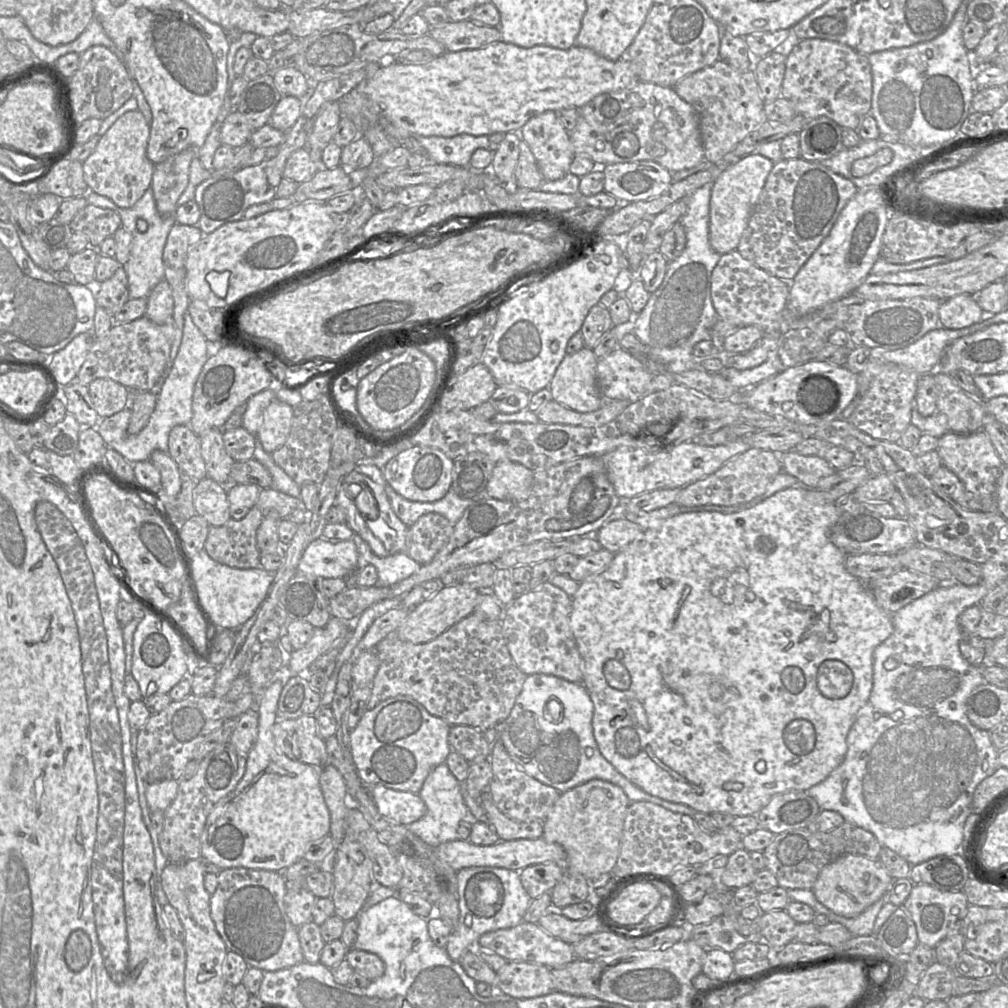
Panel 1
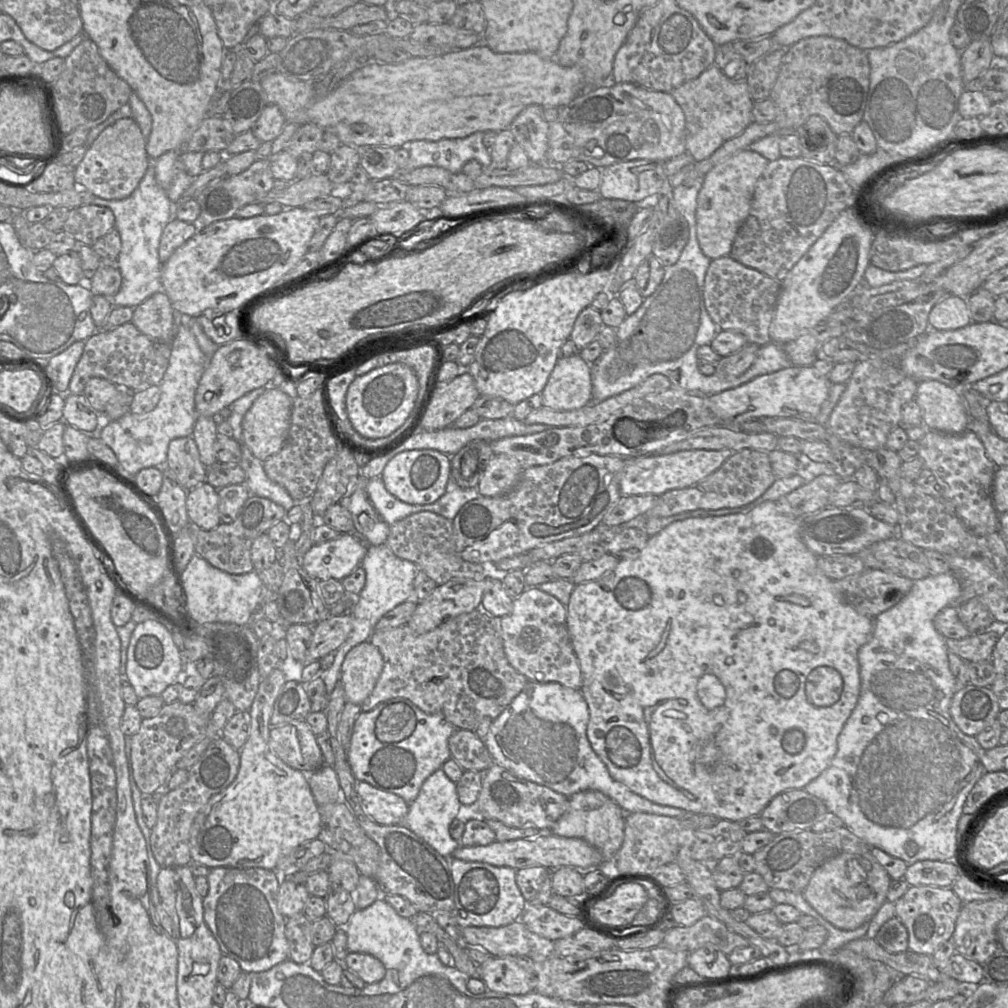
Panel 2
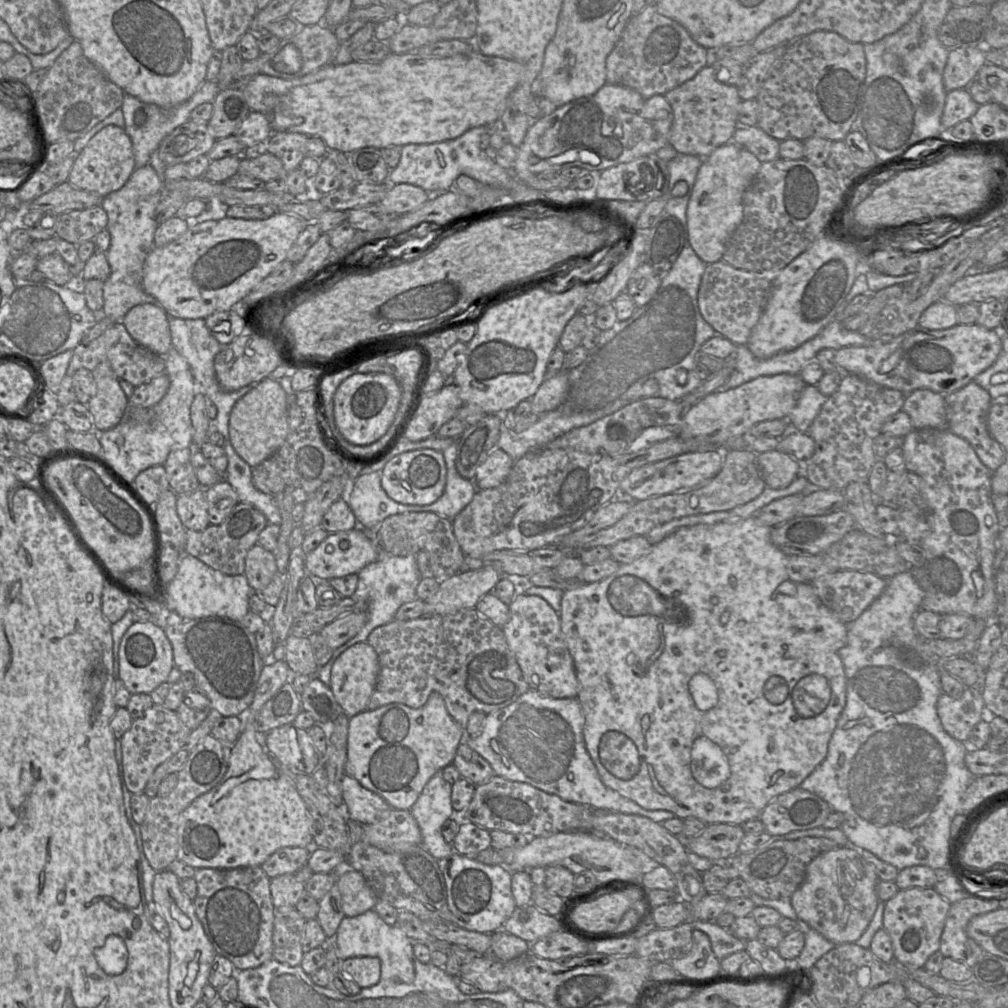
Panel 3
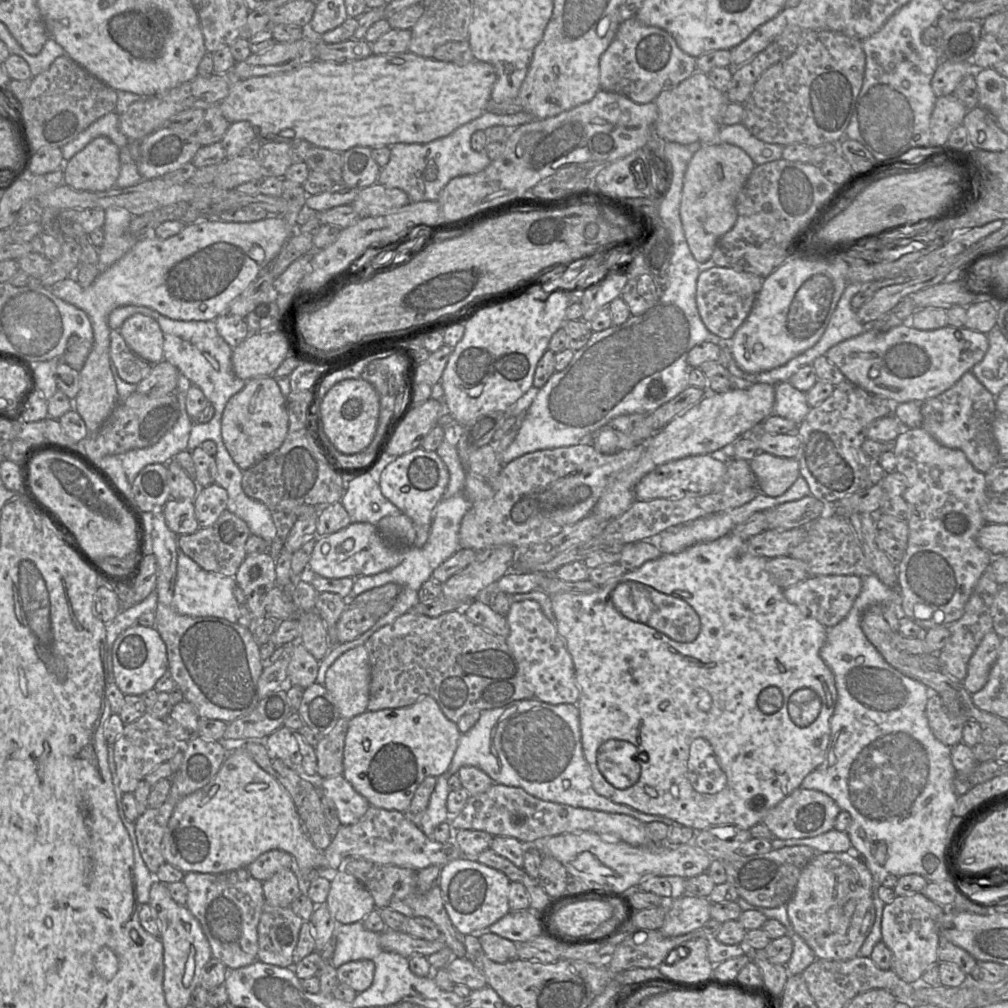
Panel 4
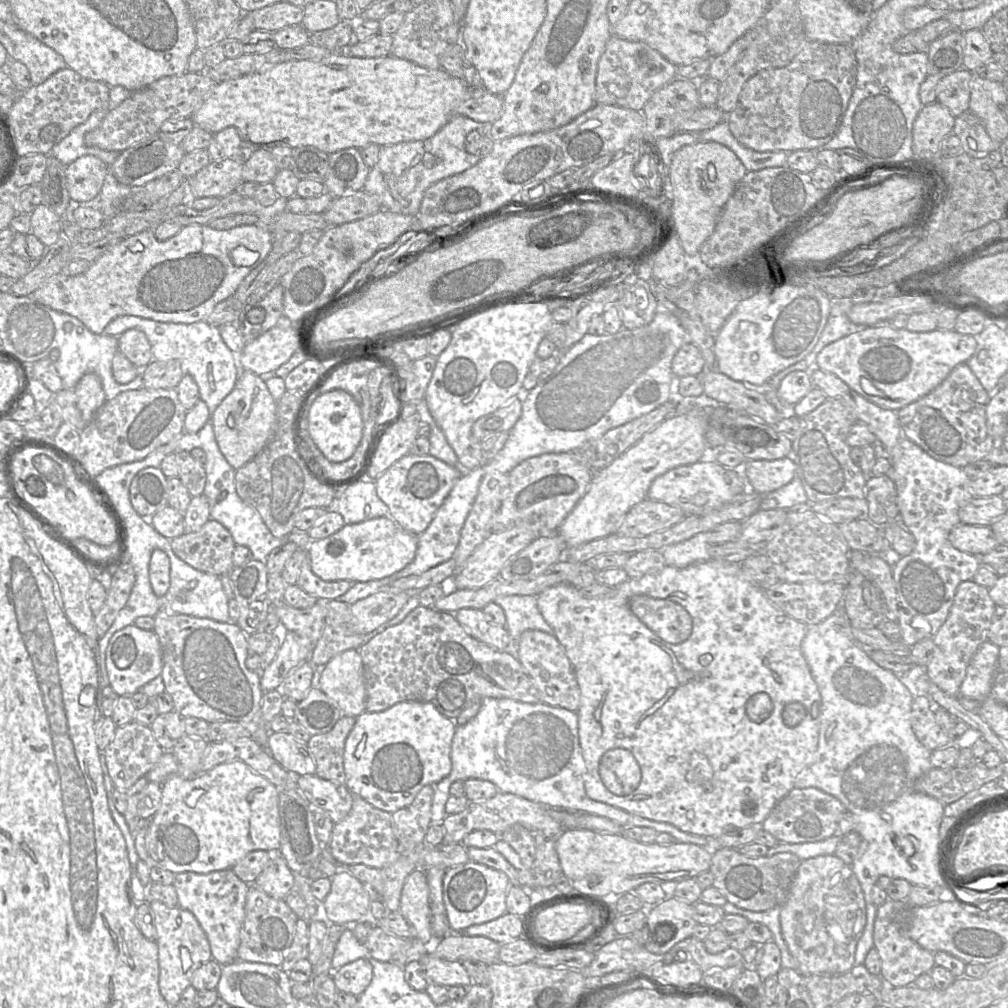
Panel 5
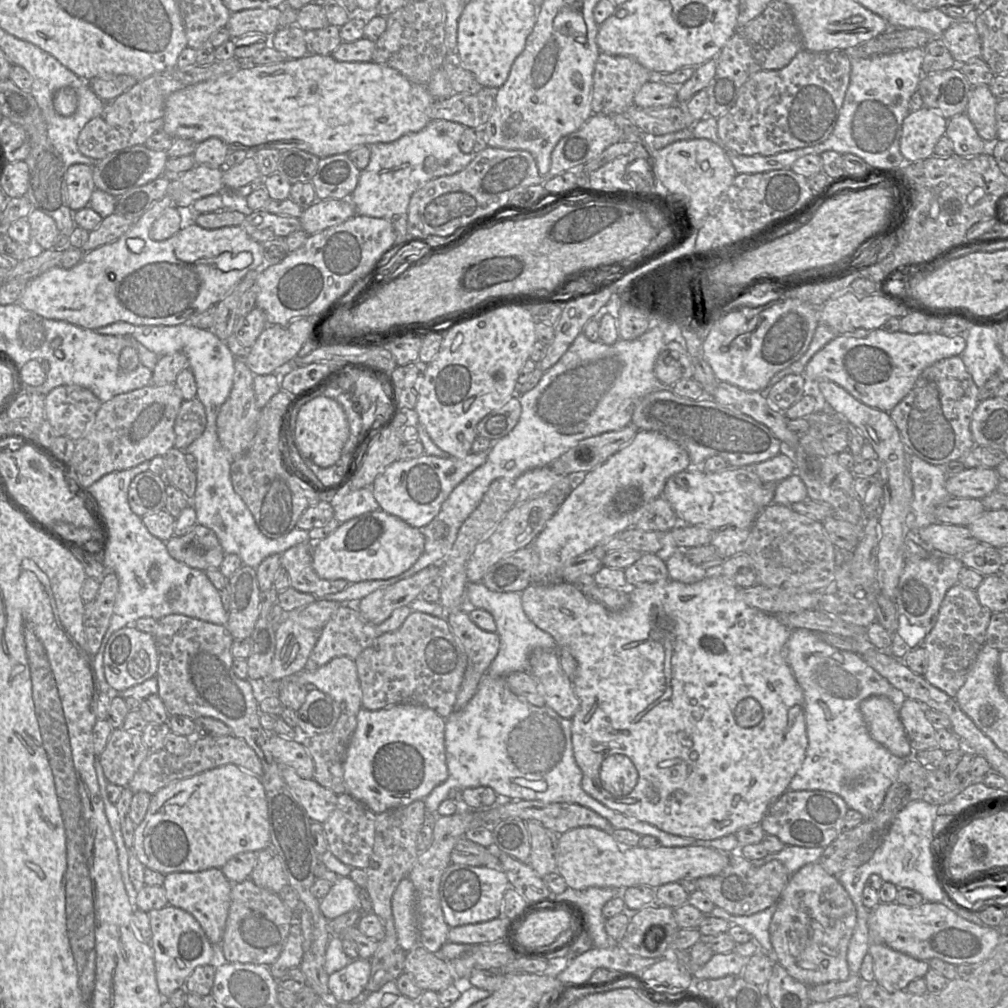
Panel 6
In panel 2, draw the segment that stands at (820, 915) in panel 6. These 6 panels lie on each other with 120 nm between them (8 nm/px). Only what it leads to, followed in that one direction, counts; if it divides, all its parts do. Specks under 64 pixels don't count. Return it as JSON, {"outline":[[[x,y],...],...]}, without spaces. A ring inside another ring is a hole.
{"outline":[[[844,852],[825,861],[803,891],[805,900],[828,922],[842,930],[855,930],[870,921],[887,901],[891,878],[871,852]]]}

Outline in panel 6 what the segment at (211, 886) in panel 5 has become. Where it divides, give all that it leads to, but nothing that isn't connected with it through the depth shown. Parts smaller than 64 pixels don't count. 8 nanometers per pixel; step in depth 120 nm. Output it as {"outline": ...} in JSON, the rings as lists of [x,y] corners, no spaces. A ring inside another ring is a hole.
{"outline":[[[219,868],[198,872],[173,872],[164,879],[168,904],[190,913],[201,925],[210,942],[219,946],[226,927],[233,883]]]}

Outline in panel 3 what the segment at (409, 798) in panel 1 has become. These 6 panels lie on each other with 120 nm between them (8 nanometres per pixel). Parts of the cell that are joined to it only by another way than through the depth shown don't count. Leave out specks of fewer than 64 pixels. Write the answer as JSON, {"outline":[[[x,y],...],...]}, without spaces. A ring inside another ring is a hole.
{"outline":[[[346,774],[342,779],[342,795],[347,819],[362,825],[377,822],[392,809],[382,797],[364,788],[356,779]]]}

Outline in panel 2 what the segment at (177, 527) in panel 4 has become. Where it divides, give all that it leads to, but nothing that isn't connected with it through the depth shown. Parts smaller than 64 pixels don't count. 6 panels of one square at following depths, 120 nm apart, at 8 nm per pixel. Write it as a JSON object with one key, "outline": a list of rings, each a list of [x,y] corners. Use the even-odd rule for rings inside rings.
{"outline":[[[204,482],[187,492],[186,510],[192,525],[202,530],[212,530],[221,523],[217,490]]]}

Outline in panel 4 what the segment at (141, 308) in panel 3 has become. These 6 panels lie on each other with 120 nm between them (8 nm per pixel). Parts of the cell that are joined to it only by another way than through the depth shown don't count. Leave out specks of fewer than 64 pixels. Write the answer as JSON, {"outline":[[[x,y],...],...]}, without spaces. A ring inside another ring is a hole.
{"outline":[[[136,313],[127,318],[119,332],[128,347],[150,364],[164,360],[164,336],[158,322],[146,315]]]}

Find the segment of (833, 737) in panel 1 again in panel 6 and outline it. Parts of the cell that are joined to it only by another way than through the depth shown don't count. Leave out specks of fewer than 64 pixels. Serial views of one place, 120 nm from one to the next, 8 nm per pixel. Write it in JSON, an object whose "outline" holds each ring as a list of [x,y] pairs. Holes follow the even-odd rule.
{"outline":[[[721,575],[705,577],[701,581],[692,584],[667,579],[629,588],[629,604],[626,608],[617,612],[608,610],[600,603],[587,600],[584,594],[574,584],[568,582],[558,582],[549,585],[529,585],[521,592],[522,607],[526,616],[539,629],[550,634],[556,641],[558,648],[567,649],[577,662],[577,670],[572,682],[574,692],[579,700],[579,708],[571,718],[572,746],[575,761],[583,774],[582,788],[592,798],[612,810],[618,811],[628,817],[636,818],[639,821],[647,822],[669,834],[699,840],[714,840],[729,834],[735,834],[743,827],[760,824],[770,806],[788,790],[791,780],[803,764],[808,747],[804,695],[786,659],[786,644],[792,630],[780,623],[774,615],[748,606],[742,599],[738,598],[738,590],[739,588],[737,586]]]}

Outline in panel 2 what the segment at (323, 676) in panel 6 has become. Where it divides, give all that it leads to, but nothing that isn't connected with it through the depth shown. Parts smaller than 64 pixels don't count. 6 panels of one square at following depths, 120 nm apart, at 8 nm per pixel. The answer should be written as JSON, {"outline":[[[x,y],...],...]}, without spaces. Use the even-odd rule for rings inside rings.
{"outline":[[[370,641],[353,647],[341,668],[346,703],[362,705],[374,689],[383,666],[382,654]]]}

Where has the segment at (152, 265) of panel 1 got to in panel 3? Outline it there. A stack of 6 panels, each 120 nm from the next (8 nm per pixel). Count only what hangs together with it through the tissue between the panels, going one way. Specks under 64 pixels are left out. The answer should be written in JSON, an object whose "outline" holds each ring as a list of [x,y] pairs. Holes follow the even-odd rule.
{"outline":[[[150,164],[136,168],[125,185],[104,197],[101,207],[108,215],[106,229],[111,236],[106,256],[111,267],[110,276],[103,282],[104,305],[99,315],[121,321],[134,306],[144,303],[156,304],[157,300],[147,294],[142,286],[144,262],[154,248],[154,233],[158,224],[154,212],[162,199],[162,180]]]}

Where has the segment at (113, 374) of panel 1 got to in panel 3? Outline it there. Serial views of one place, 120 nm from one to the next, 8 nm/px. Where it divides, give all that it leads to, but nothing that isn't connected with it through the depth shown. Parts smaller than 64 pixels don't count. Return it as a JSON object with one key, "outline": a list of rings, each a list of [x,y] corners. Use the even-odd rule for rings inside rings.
{"outline":[[[114,322],[99,337],[87,345],[79,343],[73,349],[73,356],[56,394],[60,407],[77,401],[72,381],[74,373],[81,368],[93,371],[102,361],[108,361],[115,375],[119,379],[129,382],[134,388],[165,374],[165,356],[160,356],[140,346],[130,336],[122,322]]]}

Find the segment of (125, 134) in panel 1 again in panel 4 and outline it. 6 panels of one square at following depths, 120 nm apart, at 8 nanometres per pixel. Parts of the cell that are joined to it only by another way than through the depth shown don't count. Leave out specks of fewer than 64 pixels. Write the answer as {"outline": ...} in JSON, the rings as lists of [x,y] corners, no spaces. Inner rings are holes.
{"outline":[[[100,136],[64,163],[63,182],[75,190],[107,191],[115,186],[120,168],[120,148]]]}

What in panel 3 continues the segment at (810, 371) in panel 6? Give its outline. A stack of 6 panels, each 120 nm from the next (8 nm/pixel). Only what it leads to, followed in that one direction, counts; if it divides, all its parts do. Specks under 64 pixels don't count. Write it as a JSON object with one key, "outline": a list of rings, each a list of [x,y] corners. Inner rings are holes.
{"outline":[[[957,324],[942,330],[918,326],[878,346],[841,348],[835,351],[835,362],[844,374],[855,374],[905,394],[930,389],[947,396],[989,368],[1001,351],[998,333],[978,324]]]}

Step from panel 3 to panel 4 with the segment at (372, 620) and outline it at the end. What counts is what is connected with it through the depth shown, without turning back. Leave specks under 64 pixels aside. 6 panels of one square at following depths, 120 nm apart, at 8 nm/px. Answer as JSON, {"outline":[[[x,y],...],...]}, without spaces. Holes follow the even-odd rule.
{"outline":[[[458,494],[447,499],[442,499],[436,506],[433,513],[433,520],[431,523],[429,537],[423,547],[417,548],[415,546],[411,546],[409,548],[406,548],[403,561],[393,569],[383,571],[374,575],[359,576],[355,578],[353,588],[349,596],[346,598],[347,600],[353,600],[355,597],[367,590],[380,587],[388,583],[398,584],[401,587],[401,591],[396,597],[395,603],[391,610],[383,617],[381,617],[374,626],[372,626],[369,630],[367,630],[356,639],[339,644],[338,646],[334,647],[321,661],[319,661],[319,670],[316,677],[316,683],[324,685],[328,668],[344,652],[353,649],[359,645],[364,645],[365,642],[376,631],[378,631],[383,626],[394,622],[398,617],[402,616],[403,614],[411,611],[413,607],[420,602],[418,598],[418,592],[423,583],[431,579],[434,570],[439,567],[444,561],[450,558],[460,548],[459,530],[461,526],[461,521],[466,512],[469,510],[470,506],[471,503],[464,494]]]}

